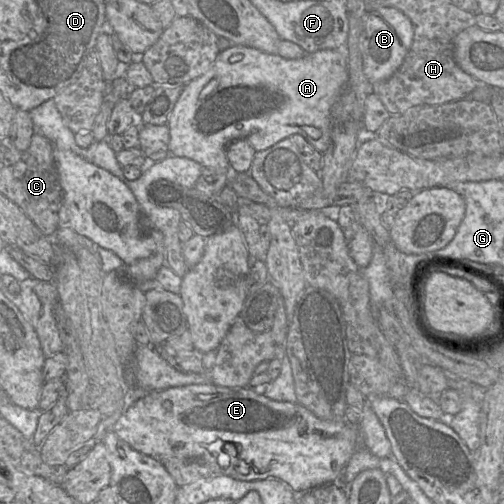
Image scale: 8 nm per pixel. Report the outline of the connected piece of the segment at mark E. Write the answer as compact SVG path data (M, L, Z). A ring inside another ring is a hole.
M197 384L146 392L129 403L112 431L134 450L155 459L200 461L210 470L210 475L227 475L242 481L275 478L298 494L338 482L359 447L365 447L379 458L392 457L385 429L368 404L362 411L359 426L355 427L346 421L322 420L299 403L271 400L254 393L251 387L227 388Z

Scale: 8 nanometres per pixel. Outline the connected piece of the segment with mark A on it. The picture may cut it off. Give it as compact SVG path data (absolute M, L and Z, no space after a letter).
M346 44L337 50L306 53L298 59L287 59L249 46L232 45L219 52L206 73L183 86L167 122L169 153L192 159L204 168L227 168L226 148L234 140L247 140L256 151L261 151L293 134L300 134L323 154L331 141L331 108L347 84Z

